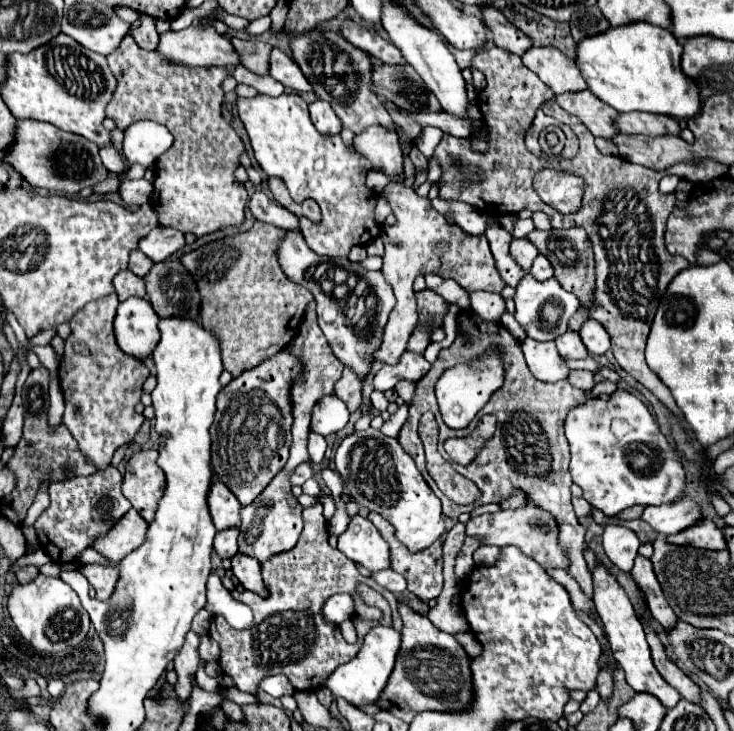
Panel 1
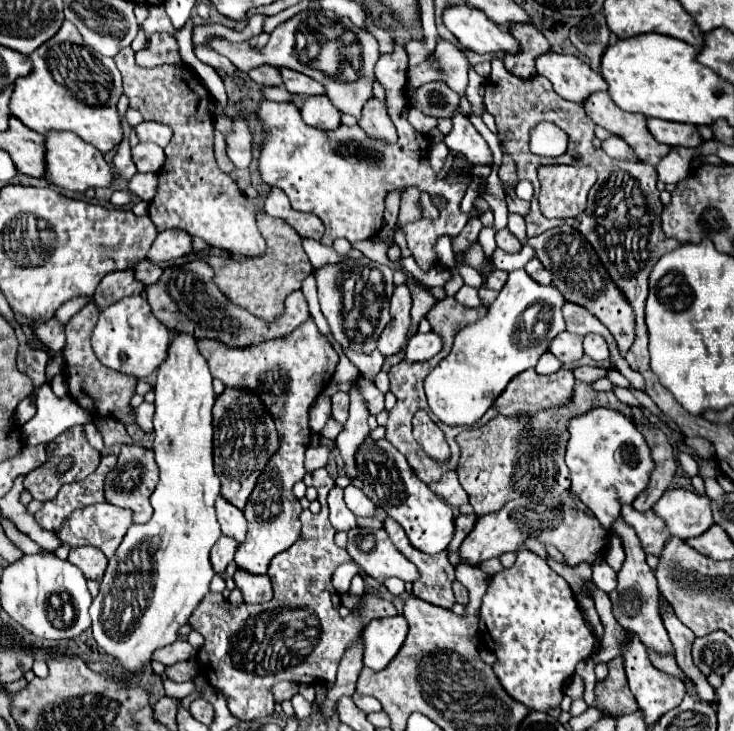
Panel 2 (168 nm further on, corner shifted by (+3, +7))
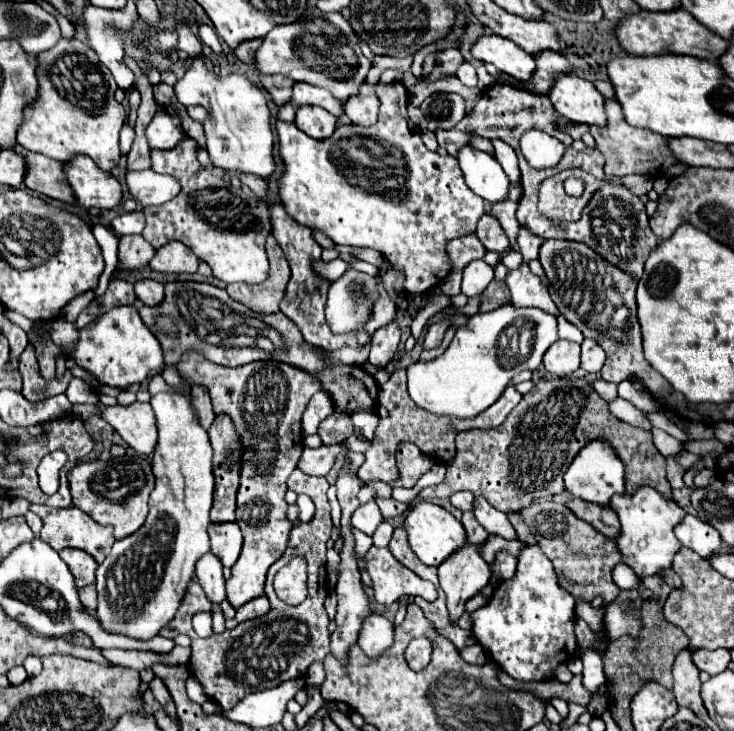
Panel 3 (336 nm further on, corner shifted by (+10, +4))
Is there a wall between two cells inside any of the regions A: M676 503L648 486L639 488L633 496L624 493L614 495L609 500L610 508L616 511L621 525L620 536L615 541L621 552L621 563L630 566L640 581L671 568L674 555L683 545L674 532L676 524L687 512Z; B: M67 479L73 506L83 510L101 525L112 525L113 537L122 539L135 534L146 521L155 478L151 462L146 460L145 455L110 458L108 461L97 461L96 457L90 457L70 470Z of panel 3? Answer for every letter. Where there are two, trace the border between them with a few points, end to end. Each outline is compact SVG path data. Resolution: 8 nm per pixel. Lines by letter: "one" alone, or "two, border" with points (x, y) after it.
A: one
B: one

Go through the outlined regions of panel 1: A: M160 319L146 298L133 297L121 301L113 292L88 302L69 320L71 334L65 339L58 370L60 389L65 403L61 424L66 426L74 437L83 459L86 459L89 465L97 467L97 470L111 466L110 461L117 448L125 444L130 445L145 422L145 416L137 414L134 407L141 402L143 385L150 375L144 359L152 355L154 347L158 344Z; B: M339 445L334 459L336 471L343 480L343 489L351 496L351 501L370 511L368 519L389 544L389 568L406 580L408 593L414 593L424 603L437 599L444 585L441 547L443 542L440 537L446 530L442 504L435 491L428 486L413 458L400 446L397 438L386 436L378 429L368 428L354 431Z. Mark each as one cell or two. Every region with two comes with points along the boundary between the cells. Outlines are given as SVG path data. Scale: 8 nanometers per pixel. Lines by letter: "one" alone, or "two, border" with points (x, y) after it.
A: two, border (120, 300), (112, 325), (116, 343), (123, 351), (143, 361)
B: two, border (370, 511), (379, 513), (393, 527), (395, 536), (412, 551), (422, 549), (439, 539)

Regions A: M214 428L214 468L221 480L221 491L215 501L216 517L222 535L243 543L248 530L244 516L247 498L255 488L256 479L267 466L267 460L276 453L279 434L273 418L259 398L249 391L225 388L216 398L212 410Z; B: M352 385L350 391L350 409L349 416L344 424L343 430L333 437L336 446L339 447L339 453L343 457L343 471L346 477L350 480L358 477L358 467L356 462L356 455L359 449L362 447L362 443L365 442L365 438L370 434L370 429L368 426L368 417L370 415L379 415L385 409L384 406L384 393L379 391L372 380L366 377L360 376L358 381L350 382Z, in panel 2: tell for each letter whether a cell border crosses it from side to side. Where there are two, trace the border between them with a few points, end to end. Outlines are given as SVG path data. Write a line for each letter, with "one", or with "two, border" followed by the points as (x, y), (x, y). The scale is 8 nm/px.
A: two, border (220, 496), (232, 505), (243, 510)
B: two, border (357, 381), (358, 391), (370, 414)

